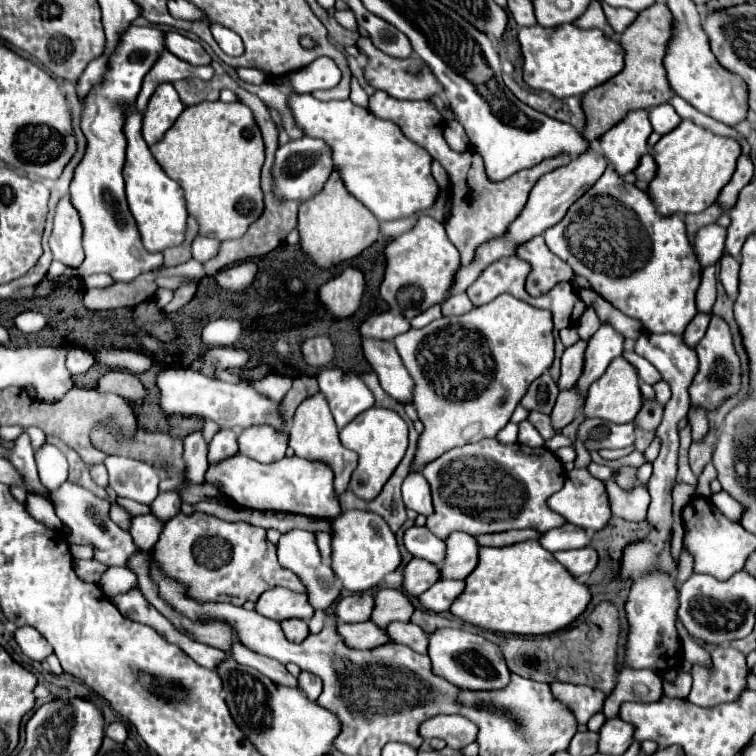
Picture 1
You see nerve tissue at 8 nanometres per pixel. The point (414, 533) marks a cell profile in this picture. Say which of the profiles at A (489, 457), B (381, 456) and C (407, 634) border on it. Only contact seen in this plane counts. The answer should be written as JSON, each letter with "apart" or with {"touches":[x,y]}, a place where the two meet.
{"A":{"touches":[434,533]},"B":"apart","C":"apart"}

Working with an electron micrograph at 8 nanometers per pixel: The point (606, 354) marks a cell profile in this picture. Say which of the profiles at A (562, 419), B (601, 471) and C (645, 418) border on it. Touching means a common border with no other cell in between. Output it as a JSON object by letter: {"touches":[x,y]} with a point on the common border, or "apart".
{"A":{"touches":[579,392]},"B":"apart","C":"apart"}

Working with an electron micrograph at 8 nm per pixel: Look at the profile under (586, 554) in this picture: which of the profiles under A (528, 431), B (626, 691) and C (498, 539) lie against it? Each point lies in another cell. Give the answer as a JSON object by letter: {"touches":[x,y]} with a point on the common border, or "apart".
{"A":"apart","B":"apart","C":"apart"}

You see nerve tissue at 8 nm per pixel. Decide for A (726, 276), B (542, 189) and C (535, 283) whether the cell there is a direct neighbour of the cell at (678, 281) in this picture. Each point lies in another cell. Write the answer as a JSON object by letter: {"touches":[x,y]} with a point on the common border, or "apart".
{"A":"apart","B":{"touches":[575,201]},"C":{"touches":[557,255]}}

